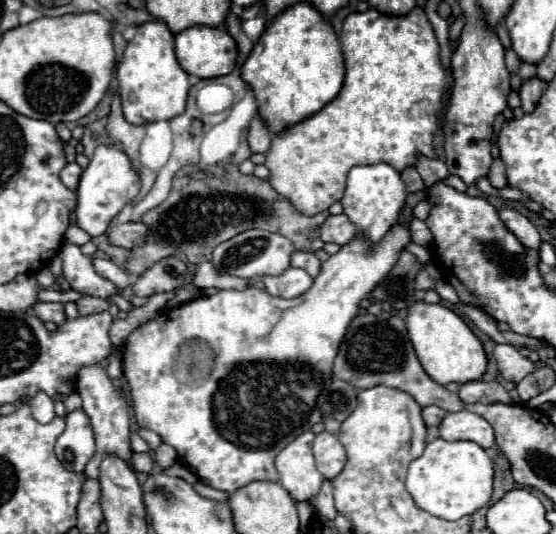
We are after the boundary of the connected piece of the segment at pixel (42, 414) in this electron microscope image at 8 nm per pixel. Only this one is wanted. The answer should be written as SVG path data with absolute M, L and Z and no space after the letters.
M39 392L35 398L31 398L31 400L29 400L29 406L31 406L33 418L35 418L37 422L41 422L41 424L47 424L47 422L51 422L51 420L55 418L53 400L51 400L47 394L43 394L43 392Z

